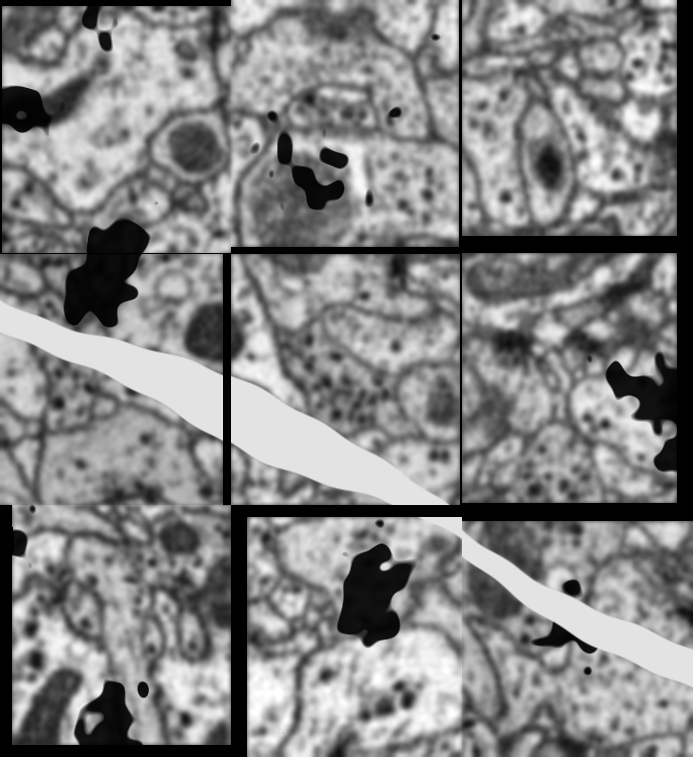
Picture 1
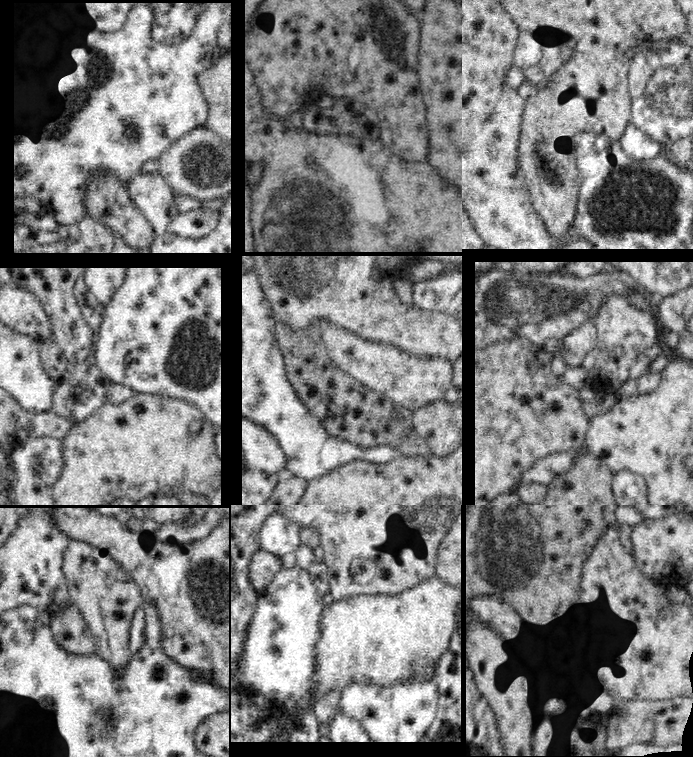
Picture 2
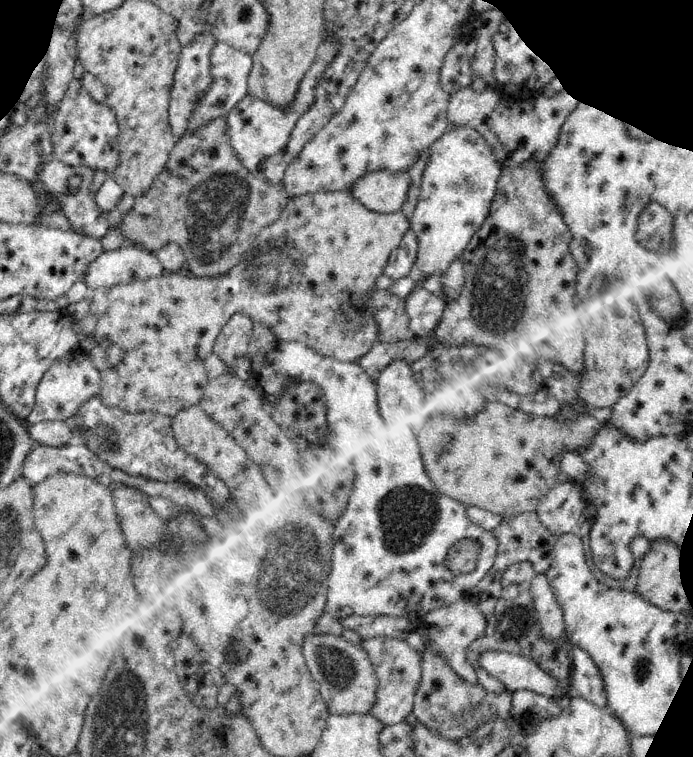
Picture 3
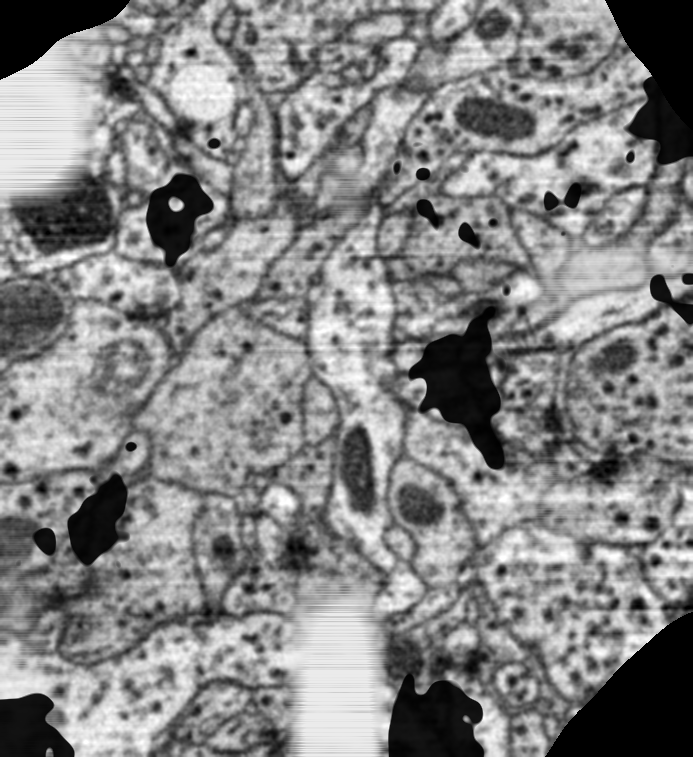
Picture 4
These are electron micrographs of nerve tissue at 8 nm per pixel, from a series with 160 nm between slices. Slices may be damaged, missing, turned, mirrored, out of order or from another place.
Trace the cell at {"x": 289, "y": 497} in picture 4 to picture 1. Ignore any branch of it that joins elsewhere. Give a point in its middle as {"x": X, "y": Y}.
{"x": 184, "y": 306}

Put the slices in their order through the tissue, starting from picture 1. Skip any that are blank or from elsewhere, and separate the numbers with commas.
1, 2, 3, 4

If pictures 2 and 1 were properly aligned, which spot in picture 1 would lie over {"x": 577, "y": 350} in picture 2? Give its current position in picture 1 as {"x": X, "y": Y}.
{"x": 555, "y": 323}

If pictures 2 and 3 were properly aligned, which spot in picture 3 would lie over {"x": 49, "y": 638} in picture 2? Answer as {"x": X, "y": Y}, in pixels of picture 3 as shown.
{"x": 683, "y": 315}

